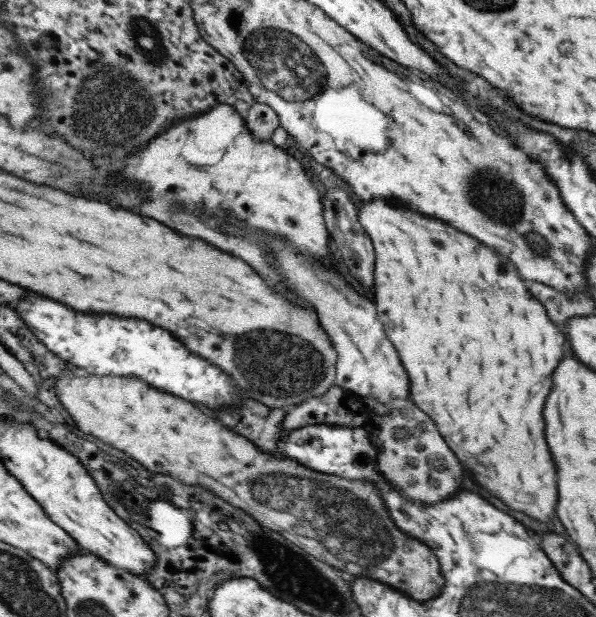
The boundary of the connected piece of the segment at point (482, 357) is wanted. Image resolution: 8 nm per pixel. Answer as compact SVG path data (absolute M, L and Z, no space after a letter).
M386 199L370 200L368 204L362 206L358 216L360 224L368 230L368 234L374 240L374 246L376 246L376 256L378 256L376 280L378 280L378 284L374 284L374 292L376 292L376 300L378 300L378 314L382 316L382 322L386 324L386 332L390 332L390 340L394 340L394 348L398 348L398 356L402 356L402 364L406 364L406 372L410 372L409 381L414 384L414 388L410 387L412 402L418 408L422 408L421 411L430 416L432 420L438 420L438 428L442 428L442 436L446 436L446 440L450 440L450 448L454 448L454 452L458 452L460 464L472 474L472 478L484 490L488 490L492 496L500 498L512 510L520 510L542 522L550 520L550 516L554 512L554 504L556 504L556 500L554 500L556 484L554 484L554 466L552 466L548 448L544 444L544 424L542 424L540 410L542 410L544 398L550 390L550 380L548 380L550 372L556 368L556 364L562 356L562 350L564 350L562 348L564 336L548 320L546 312L542 310L542 304L538 304L538 300L534 300L528 294L526 284L518 278L518 272L514 272L514 264L510 264L506 260L506 256L492 252L484 244L478 244L478 240L458 232L456 228L452 228L440 220L426 218L426 216L420 216L420 214L404 210L404 208L394 208L386 202Z

